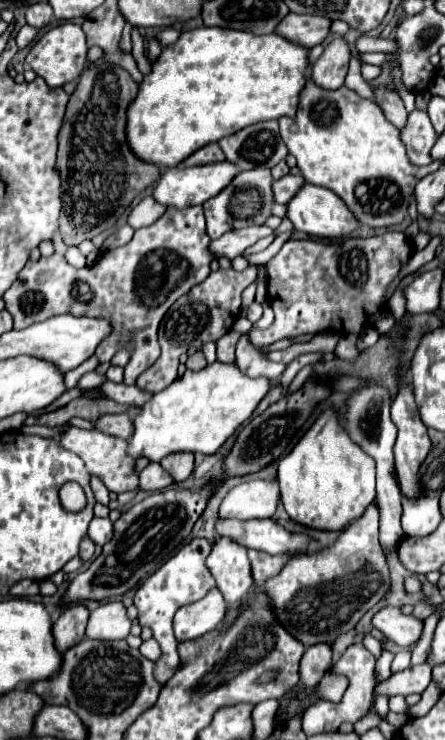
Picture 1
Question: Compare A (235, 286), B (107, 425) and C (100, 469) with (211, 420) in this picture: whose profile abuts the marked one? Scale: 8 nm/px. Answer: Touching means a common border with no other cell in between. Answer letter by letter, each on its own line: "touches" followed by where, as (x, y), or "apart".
A: touches (164, 387)
B: touches (131, 427)
C: touches (127, 454)

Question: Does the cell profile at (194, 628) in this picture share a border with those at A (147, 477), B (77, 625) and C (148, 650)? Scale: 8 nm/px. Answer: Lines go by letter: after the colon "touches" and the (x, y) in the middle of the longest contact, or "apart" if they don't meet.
A: apart
B: apart
C: apart

